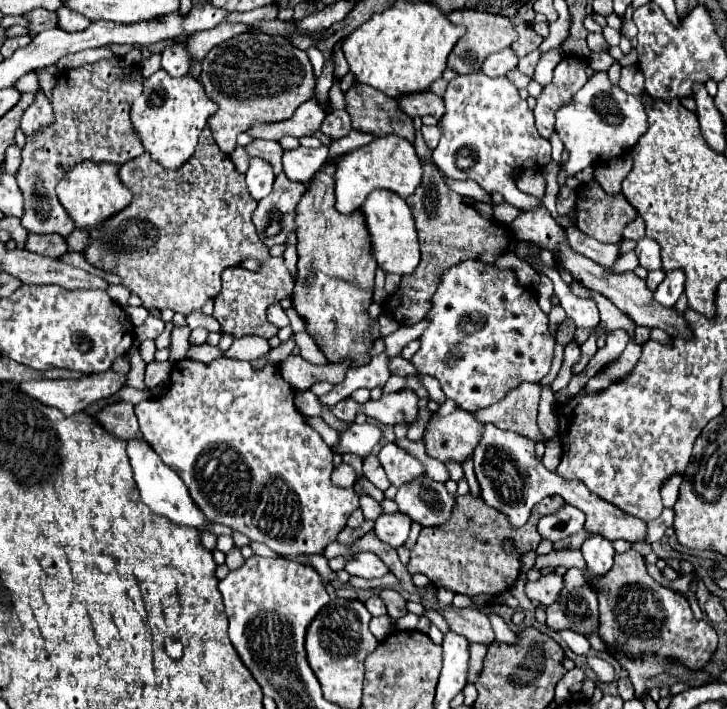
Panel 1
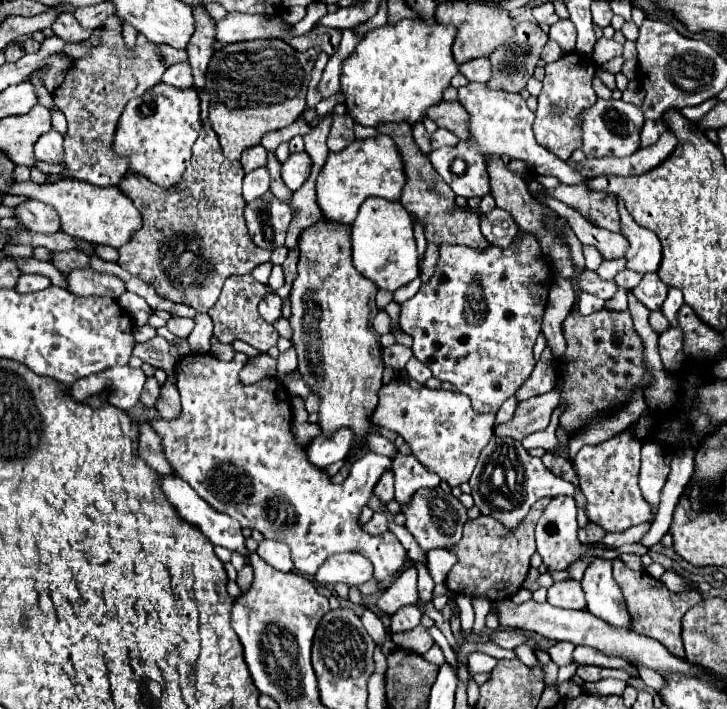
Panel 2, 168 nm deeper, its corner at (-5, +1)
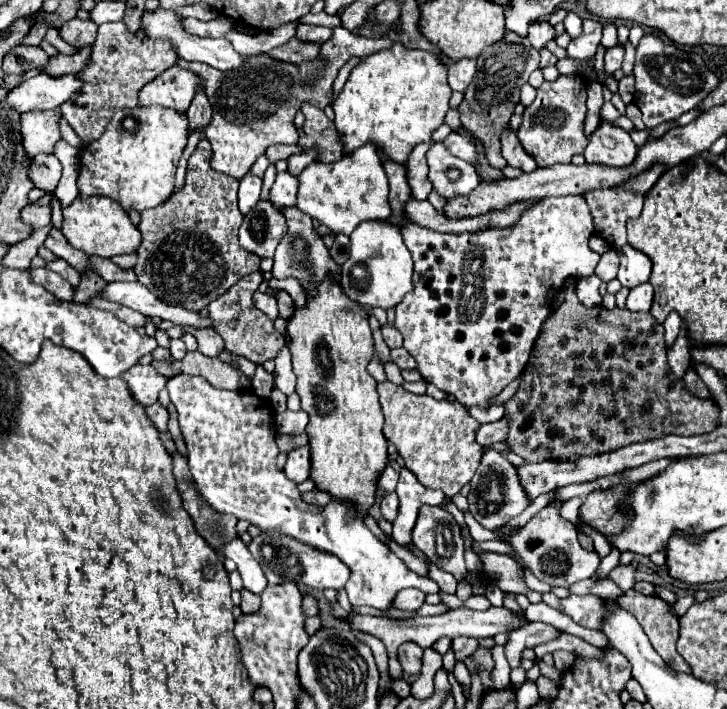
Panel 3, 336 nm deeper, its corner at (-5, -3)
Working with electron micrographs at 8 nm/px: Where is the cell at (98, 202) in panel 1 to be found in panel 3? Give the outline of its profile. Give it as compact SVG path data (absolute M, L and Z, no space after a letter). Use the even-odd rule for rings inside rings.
M92 196L88 200L76 198L68 208L62 210L64 214L64 224L62 224L62 234L66 240L86 252L88 256L100 256L100 258L112 258L118 254L134 254L136 248L140 246L140 232L138 228L130 222L128 214L114 202L108 200L106 196Z

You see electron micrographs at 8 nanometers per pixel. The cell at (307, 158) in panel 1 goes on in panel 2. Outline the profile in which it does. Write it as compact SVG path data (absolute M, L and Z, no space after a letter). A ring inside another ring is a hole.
M294 152L282 164L282 180L294 192L298 190L312 172L312 160L306 152Z

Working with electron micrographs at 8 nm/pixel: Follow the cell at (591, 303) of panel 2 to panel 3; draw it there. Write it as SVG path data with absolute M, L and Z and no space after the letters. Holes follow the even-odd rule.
M588 276L588 278L580 278L576 282L576 296L584 306L600 306L602 304L602 296L598 294L598 286L600 286L600 278Z

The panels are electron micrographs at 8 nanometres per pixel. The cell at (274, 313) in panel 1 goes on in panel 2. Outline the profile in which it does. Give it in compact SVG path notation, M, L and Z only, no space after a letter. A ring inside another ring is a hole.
M276 294L268 296L268 300L260 302L258 310L260 310L260 316L268 324L274 324L278 318L282 318L282 300L280 300L280 296L276 296Z

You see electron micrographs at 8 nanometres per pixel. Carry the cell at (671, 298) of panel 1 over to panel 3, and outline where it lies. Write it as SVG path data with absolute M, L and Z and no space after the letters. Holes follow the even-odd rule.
M674 312L666 318L664 322L664 328L666 328L666 334L664 334L664 342L666 342L666 348L672 348L678 332L680 332L680 316Z

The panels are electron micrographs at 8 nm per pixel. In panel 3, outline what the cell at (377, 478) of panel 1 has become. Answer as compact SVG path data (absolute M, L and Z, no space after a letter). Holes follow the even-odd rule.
M394 492L388 494L388 496L384 496L384 500L380 502L380 510L382 510L382 516L388 522L394 522L396 516L398 516L398 496Z

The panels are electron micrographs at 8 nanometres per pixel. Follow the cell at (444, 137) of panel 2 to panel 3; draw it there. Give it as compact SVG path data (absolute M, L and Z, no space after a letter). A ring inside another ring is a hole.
M452 132L452 134L446 136L444 144L446 144L446 148L448 148L456 158L466 160L468 164L476 164L476 162L478 162L478 160L476 160L476 156L478 156L476 144L474 144L472 140L468 140L466 136L462 136L462 134L458 134L458 132Z

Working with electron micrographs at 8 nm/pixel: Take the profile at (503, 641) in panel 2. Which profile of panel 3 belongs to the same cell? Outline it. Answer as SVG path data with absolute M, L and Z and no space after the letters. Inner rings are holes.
M530 622L526 626L516 628L510 634L510 642L506 644L506 658L510 668L520 668L520 660L522 660L520 654L524 648L532 648L534 644L556 640L558 636L560 636L560 630L544 622Z

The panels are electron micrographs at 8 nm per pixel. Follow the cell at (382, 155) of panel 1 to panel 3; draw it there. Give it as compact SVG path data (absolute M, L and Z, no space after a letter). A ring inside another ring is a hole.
M366 144L334 164L308 164L298 174L296 206L310 218L342 234L350 234L366 220L386 220L392 212L388 204L388 178L374 144Z

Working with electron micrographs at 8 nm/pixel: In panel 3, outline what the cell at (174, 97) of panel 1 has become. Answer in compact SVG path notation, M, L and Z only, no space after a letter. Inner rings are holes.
M132 108L120 110L112 116L102 136L92 144L80 150L80 174L78 174L78 196L108 196L116 200L124 212L148 210L166 202L174 192L174 174L182 150L188 142L188 120L186 116L176 116L176 112L168 112L168 108Z

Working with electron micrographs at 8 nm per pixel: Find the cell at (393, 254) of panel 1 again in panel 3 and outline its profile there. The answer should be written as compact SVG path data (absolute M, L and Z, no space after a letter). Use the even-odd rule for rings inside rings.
M388 222L360 224L352 234L350 258L342 264L340 288L356 304L364 308L396 308L412 286L412 256L402 242L400 228L392 228Z

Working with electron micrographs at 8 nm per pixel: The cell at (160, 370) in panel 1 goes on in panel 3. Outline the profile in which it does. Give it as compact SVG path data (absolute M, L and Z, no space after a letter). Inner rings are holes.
M156 402L156 404L152 404L152 408L146 408L146 414L148 414L148 418L156 424L156 428L158 428L160 432L166 430L166 424L168 424L168 410L166 410L164 406L160 406L160 404Z

